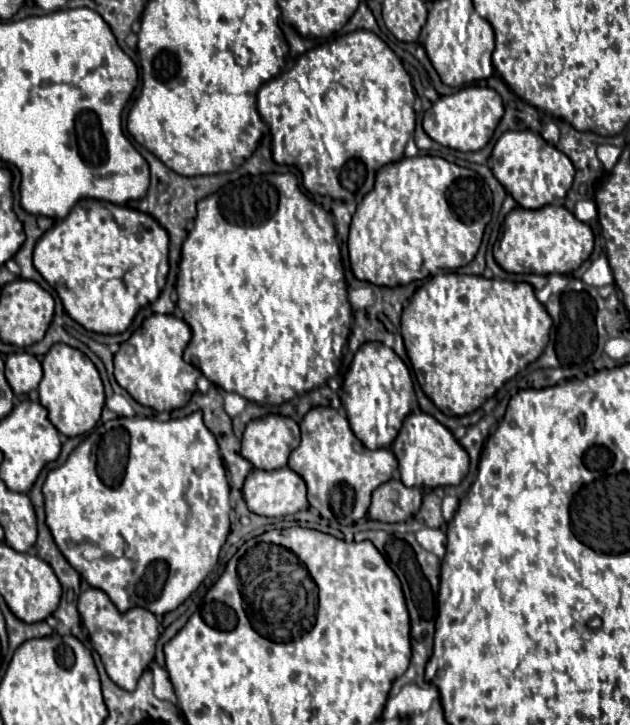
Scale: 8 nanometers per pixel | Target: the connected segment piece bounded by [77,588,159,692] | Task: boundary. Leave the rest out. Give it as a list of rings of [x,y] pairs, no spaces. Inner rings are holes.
[[[89,588],[79,596],[77,602],[83,626],[89,632],[91,644],[97,650],[97,654],[101,656],[101,662],[105,664],[105,670],[109,674],[109,678],[125,688],[125,690],[135,690],[139,676],[145,672],[145,668],[149,666],[149,662],[155,656],[155,644],[159,638],[159,622],[155,620],[155,616],[145,610],[145,608],[131,608],[129,612],[121,614],[115,604],[109,600],[109,596],[103,590],[97,588]]]

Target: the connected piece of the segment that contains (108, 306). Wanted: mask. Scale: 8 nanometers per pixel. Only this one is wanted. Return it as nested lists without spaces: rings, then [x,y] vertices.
[[[85,198],[75,204],[67,218],[59,220],[53,228],[49,228],[49,232],[45,232],[45,236],[41,236],[33,252],[33,266],[55,288],[65,312],[77,324],[99,334],[121,334],[131,326],[137,312],[143,306],[155,302],[163,290],[169,270],[167,250],[169,236],[155,218],[125,206],[113,206],[103,200]]]

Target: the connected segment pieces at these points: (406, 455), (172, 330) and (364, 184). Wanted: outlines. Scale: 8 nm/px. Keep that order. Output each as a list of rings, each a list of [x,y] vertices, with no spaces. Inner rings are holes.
[[[425,412],[409,414],[405,418],[391,450],[399,462],[399,474],[405,486],[457,486],[469,472],[469,454],[443,424]]]
[[[153,314],[143,322],[143,326],[131,334],[127,342],[121,344],[115,354],[115,380],[125,388],[133,400],[141,406],[149,406],[157,412],[171,412],[183,408],[193,392],[197,390],[197,380],[201,372],[183,360],[183,350],[191,340],[191,328],[185,320],[173,314]]]
[[[369,30],[349,32],[305,52],[289,72],[265,82],[257,92],[257,112],[273,136],[273,160],[299,168],[307,192],[343,202],[361,202],[373,190],[377,170],[403,158],[405,144],[415,130],[413,104],[415,90],[403,62]]]

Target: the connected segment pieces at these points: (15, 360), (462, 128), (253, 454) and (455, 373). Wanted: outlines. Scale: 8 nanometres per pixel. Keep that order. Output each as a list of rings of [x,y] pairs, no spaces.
[[[29,352],[9,354],[5,360],[5,378],[17,396],[35,390],[43,378],[39,360]]]
[[[467,86],[457,90],[455,94],[441,96],[423,116],[423,128],[427,136],[441,146],[461,150],[461,152],[475,152],[481,150],[493,136],[499,120],[503,116],[503,102],[501,96],[493,88],[481,86]]]
[[[265,416],[247,424],[241,440],[241,456],[259,470],[285,468],[299,440],[299,426],[293,418]]]
[[[439,274],[423,284],[407,304],[401,316],[401,336],[415,378],[433,404],[447,416],[465,416],[481,408],[507,380],[535,362],[549,342],[551,316],[535,298],[529,284],[487,280],[467,274]]]

